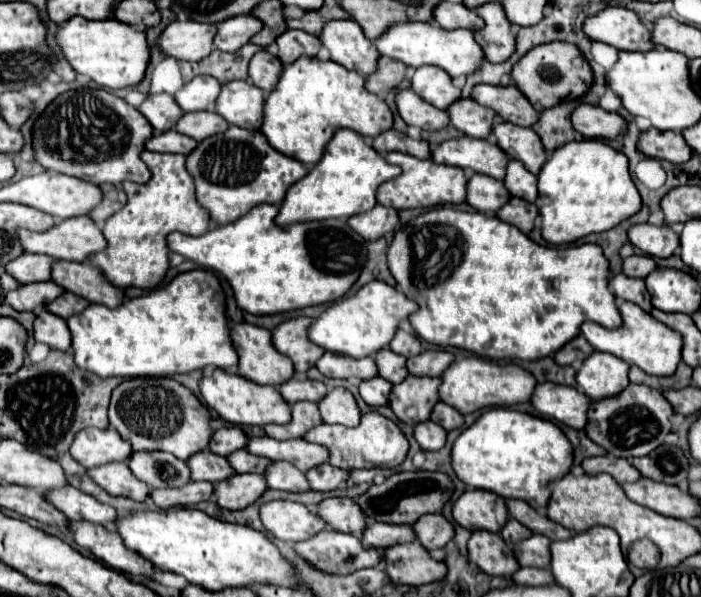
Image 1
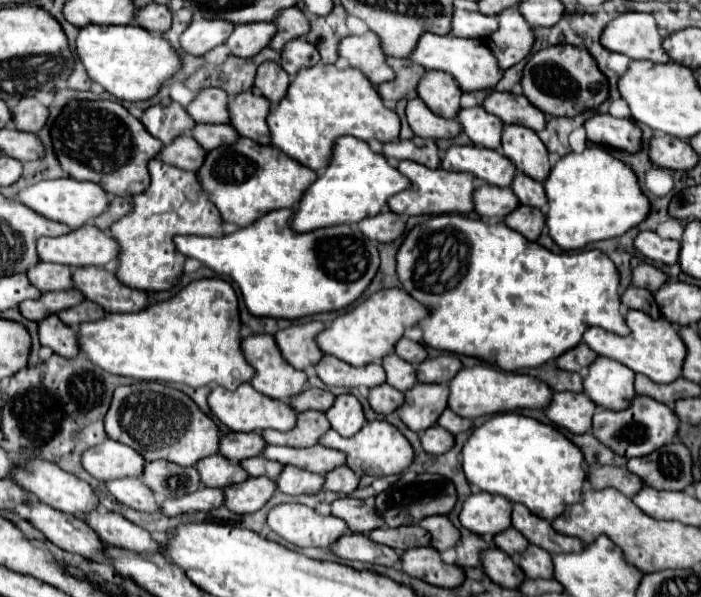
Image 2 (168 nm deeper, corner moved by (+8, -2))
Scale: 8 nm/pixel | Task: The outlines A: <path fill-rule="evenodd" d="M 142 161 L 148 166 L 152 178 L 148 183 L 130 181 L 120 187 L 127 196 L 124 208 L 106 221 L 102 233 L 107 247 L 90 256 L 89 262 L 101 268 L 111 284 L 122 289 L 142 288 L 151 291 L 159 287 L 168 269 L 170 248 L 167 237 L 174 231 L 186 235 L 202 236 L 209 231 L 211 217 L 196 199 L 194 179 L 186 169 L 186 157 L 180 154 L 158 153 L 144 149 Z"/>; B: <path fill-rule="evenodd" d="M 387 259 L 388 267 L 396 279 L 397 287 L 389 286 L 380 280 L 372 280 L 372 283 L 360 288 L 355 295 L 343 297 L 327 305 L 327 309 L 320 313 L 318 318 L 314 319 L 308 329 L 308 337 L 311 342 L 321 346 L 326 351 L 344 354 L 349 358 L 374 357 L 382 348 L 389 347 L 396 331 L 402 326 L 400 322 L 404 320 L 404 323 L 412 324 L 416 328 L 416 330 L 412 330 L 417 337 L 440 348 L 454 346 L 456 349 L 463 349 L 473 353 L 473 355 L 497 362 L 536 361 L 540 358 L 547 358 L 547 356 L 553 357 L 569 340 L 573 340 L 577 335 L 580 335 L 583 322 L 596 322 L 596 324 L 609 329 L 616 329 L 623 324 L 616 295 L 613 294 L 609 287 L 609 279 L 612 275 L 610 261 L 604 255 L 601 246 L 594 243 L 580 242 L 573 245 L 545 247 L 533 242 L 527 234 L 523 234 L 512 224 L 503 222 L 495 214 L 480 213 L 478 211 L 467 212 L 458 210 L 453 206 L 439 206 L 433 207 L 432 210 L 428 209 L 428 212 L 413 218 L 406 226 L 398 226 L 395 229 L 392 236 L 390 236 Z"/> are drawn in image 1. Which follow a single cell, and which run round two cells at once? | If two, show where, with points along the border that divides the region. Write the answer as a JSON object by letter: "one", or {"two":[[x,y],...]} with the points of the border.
{"A":"one","B":{"two":[[396,289],[410,297],[418,305],[418,309],[408,317],[407,322]]}}

